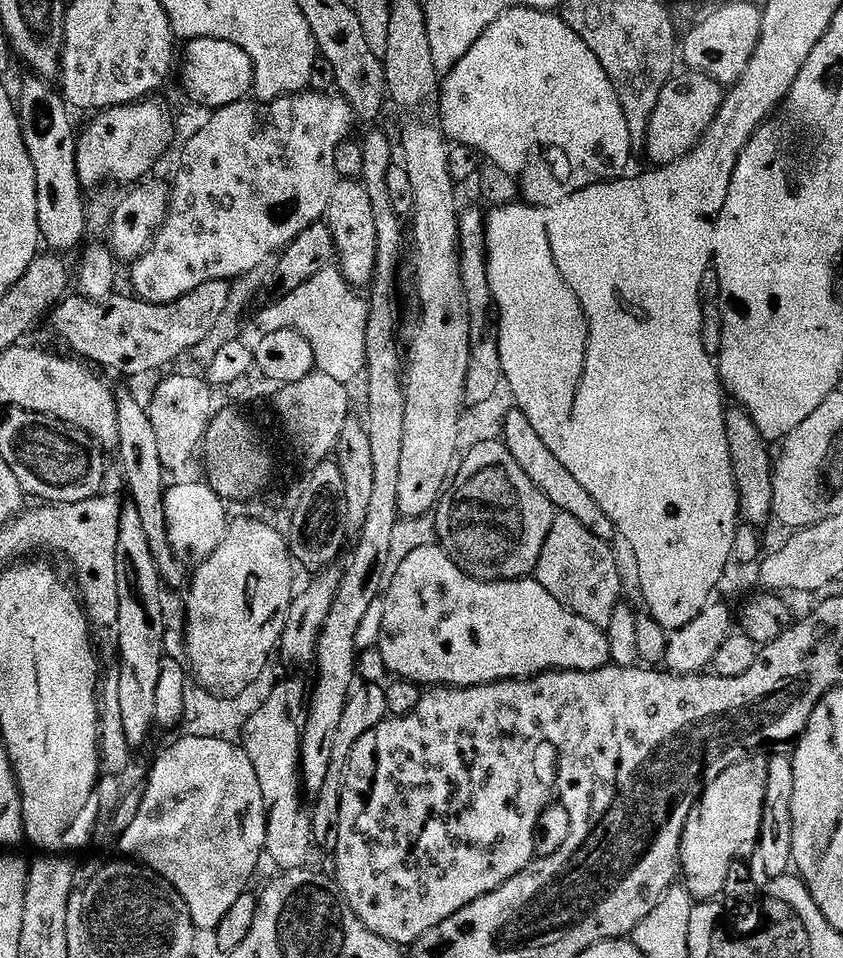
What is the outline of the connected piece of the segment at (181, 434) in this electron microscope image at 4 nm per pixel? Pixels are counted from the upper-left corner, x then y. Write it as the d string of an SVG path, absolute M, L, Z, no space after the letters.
M168 376L152 392L152 401L147 401L146 411L150 418L150 426L154 426L154 435L158 441L158 454L162 458L165 469L172 470L175 464L184 464L192 455L201 451L208 423L214 415L212 408L214 388L208 381L199 376Z

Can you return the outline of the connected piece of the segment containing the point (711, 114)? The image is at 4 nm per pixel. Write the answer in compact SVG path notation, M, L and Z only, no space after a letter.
M691 70L673 75L658 98L658 106L650 118L646 138L646 156L656 166L673 164L687 156L714 122L724 97L723 87L706 74Z

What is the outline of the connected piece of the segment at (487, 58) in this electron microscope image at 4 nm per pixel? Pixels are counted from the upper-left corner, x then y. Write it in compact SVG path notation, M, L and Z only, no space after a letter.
M513 6L501 14L498 22L489 26L486 34L482 34L482 38L478 38L478 42L470 46L469 52L446 72L438 97L438 123L453 145L472 147L488 164L498 166L506 170L506 174L513 176L520 186L523 199L533 206L557 204L570 198L570 194L578 194L578 190L586 190L595 184L605 184L608 180L619 180L629 171L628 163L634 159L626 114L618 102L618 94L606 70L602 70L602 62L594 58L594 50L590 50L590 46L586 46L586 42L582 42L582 38L578 38L578 34L570 30L563 15L539 12L523 6Z

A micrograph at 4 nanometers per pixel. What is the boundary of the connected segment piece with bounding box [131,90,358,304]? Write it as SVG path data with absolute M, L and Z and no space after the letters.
M305 90L297 92L295 96L278 96L274 100L267 102L257 102L249 98L239 100L236 104L231 104L225 108L217 108L211 113L208 125L201 132L196 132L188 140L188 145L184 148L184 153L180 156L180 169L176 172L176 185L173 183L170 188L170 199L168 202L168 216L156 235L156 241L146 250L146 254L140 257L131 265L132 268L132 288L139 299L145 300L147 304L169 304L186 294L190 290L198 290L206 282L215 280L236 281L240 276L261 265L266 258L276 253L281 253L294 242L303 231L312 224L321 223L325 219L328 207L330 206L330 194L334 194L334 186L338 179L336 175L336 155L338 148L342 146L351 136L352 123L357 123L358 117L353 112L348 101L339 94L327 96L324 92L312 92Z

